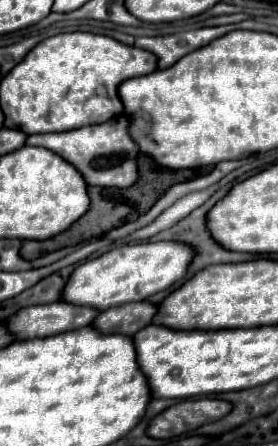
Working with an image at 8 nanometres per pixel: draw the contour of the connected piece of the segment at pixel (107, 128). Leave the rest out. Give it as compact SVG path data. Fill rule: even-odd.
M120 114L114 116L108 122L94 124L94 126L84 126L68 132L52 132L52 134L30 134L26 138L28 146L42 146L48 148L56 154L60 154L64 160L74 164L86 182L90 186L104 186L104 188L130 188L132 184L138 182L138 156L140 148L132 140L128 132L128 116Z

